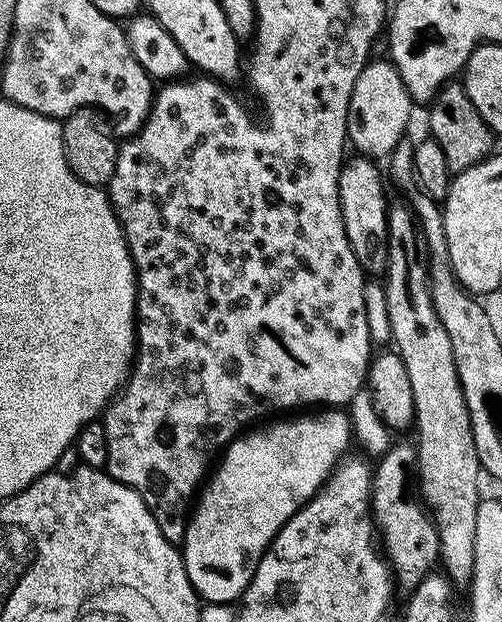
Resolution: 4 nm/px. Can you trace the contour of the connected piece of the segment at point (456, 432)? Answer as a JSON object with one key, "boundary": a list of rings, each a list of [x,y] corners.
{"boundary":[[[407,204],[392,205],[388,209],[386,276],[385,300],[388,301],[391,325],[390,341],[405,364],[405,372],[409,372],[409,384],[413,384],[413,434],[419,437],[417,478],[421,483],[421,498],[429,507],[439,533],[442,569],[452,583],[467,584],[474,575],[474,533],[481,501],[481,467],[477,444],[473,444],[469,408],[461,392],[457,364],[453,364],[453,348],[449,348],[449,336],[441,320],[437,320],[437,312],[433,308],[427,283],[427,251],[423,235],[419,233],[419,224]]]}

